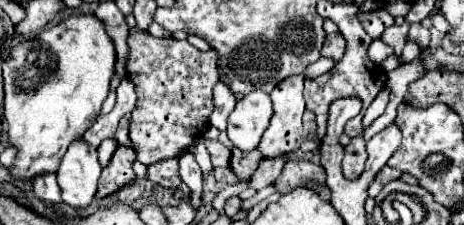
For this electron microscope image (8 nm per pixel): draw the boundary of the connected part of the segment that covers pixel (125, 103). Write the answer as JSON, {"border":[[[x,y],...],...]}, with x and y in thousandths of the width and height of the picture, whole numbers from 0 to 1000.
{"border":[[[269,347],[269,356],[261,356],[261,373],[252,391],[252,462],[248,462],[248,480],[235,507],[226,507],[226,516],[209,516],[209,533],[200,542],[200,560],[179,596],[179,613],[192,640],[213,649],[218,622],[248,613],[248,578],[252,578],[256,533],[282,489],[278,427],[295,427],[295,418],[291,418],[287,364],[278,347]]]}

